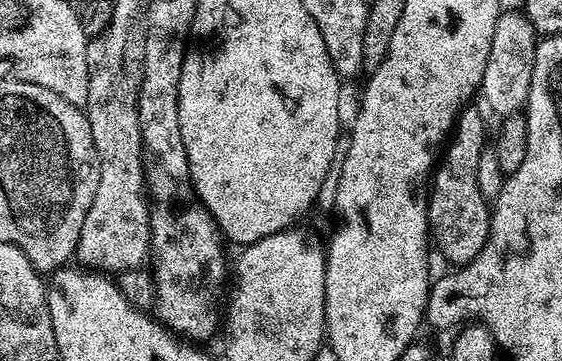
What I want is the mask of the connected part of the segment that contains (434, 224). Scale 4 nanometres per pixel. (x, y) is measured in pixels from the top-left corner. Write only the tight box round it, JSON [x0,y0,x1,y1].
[429,106,491,266]

